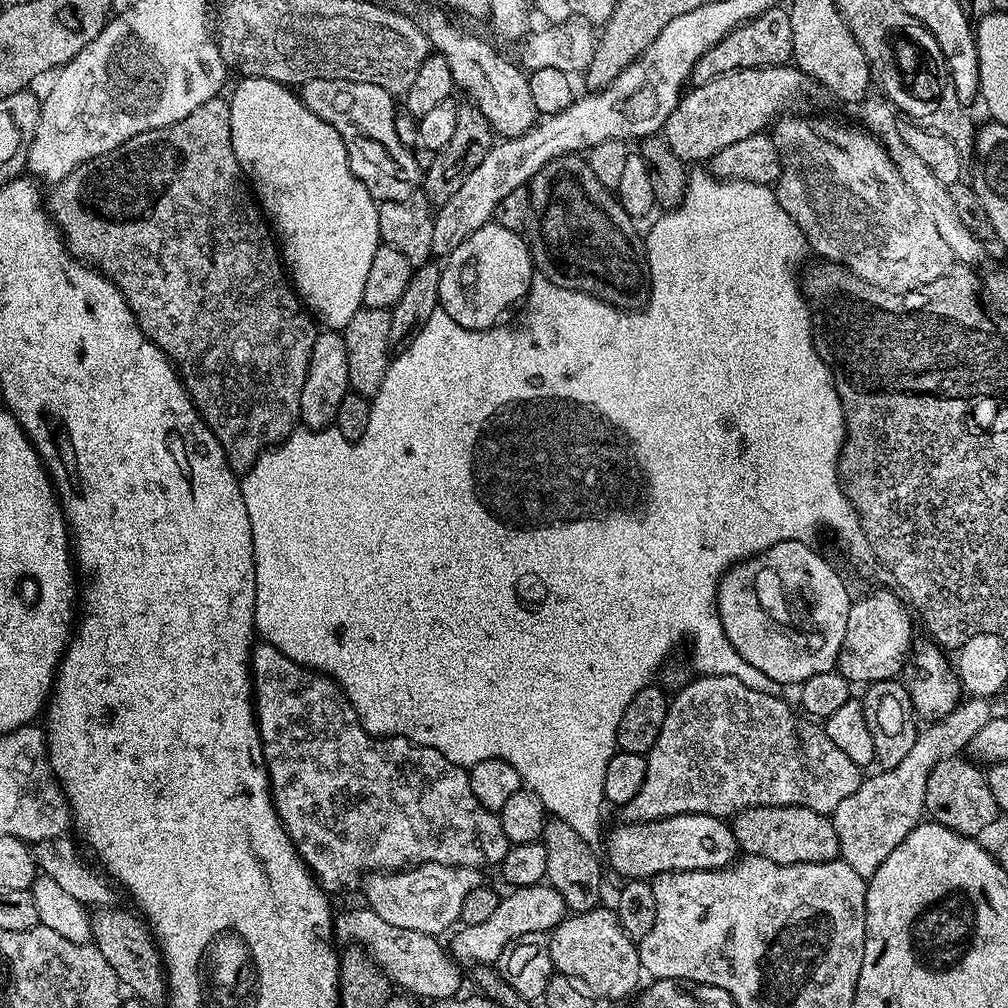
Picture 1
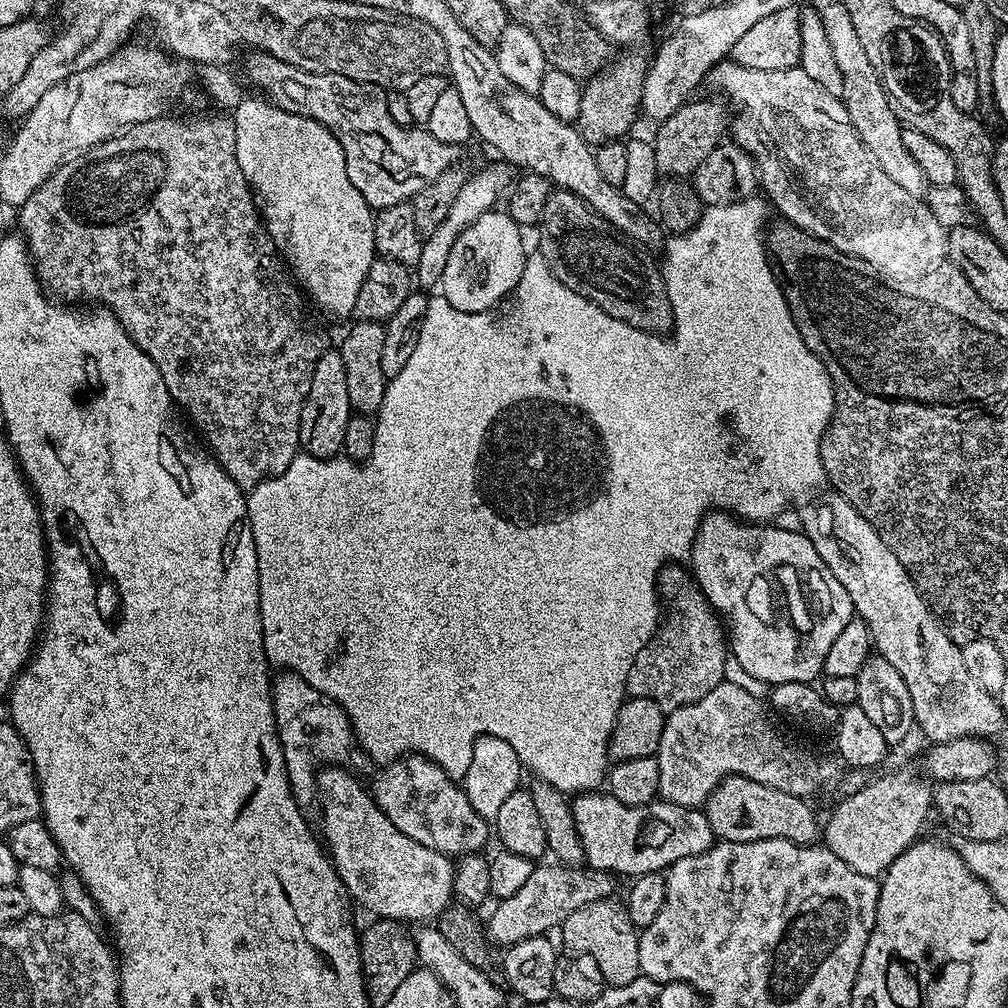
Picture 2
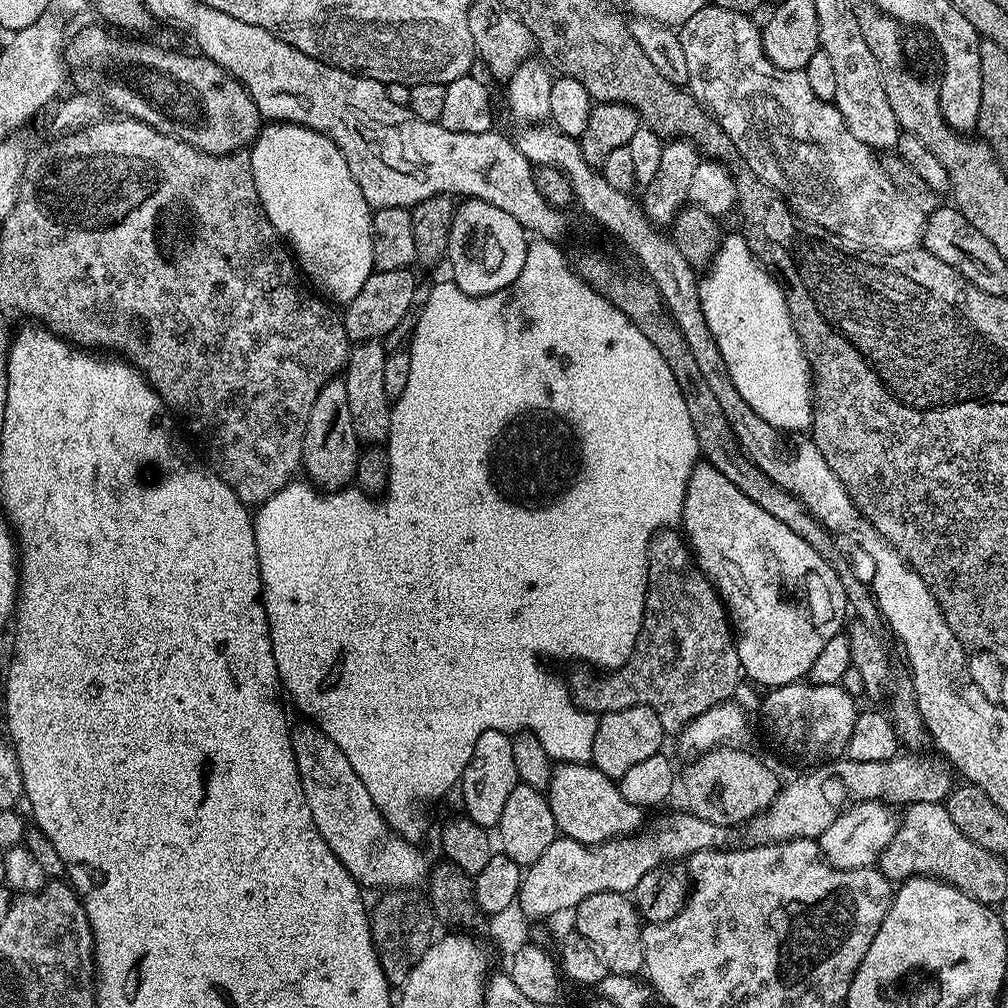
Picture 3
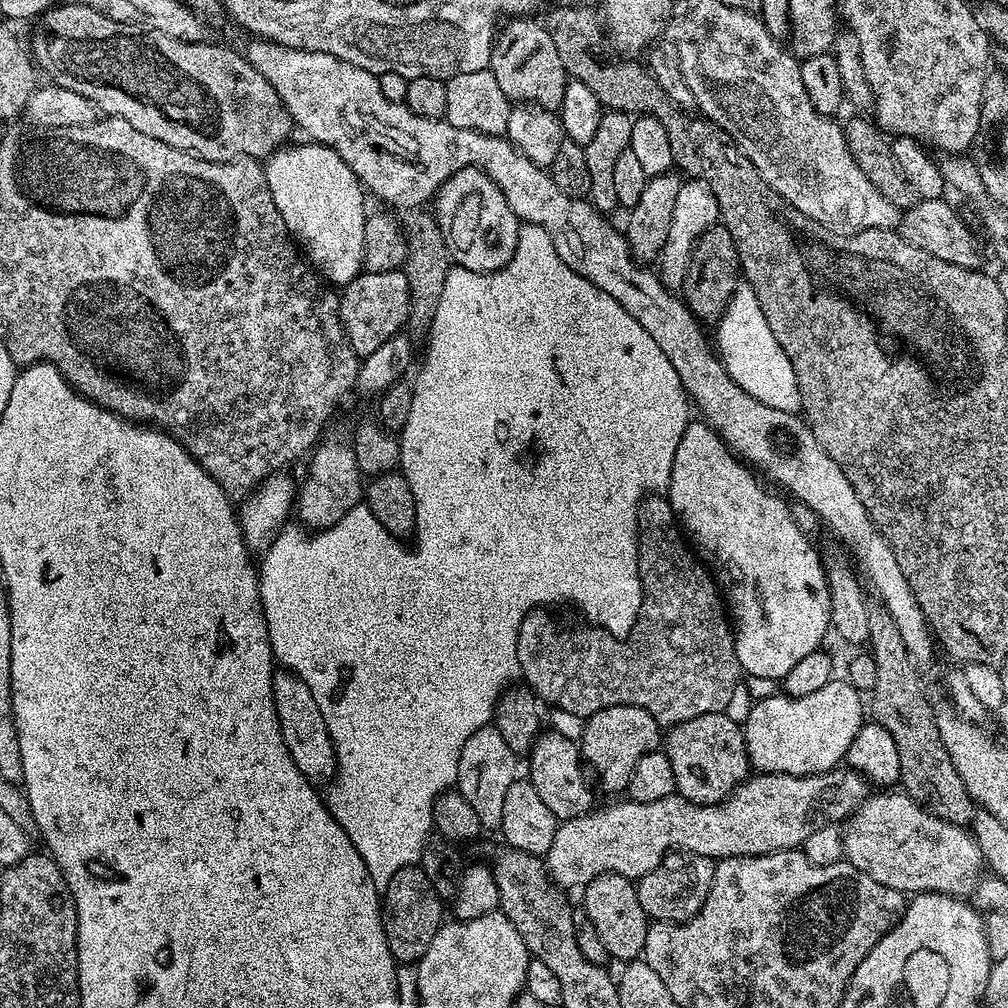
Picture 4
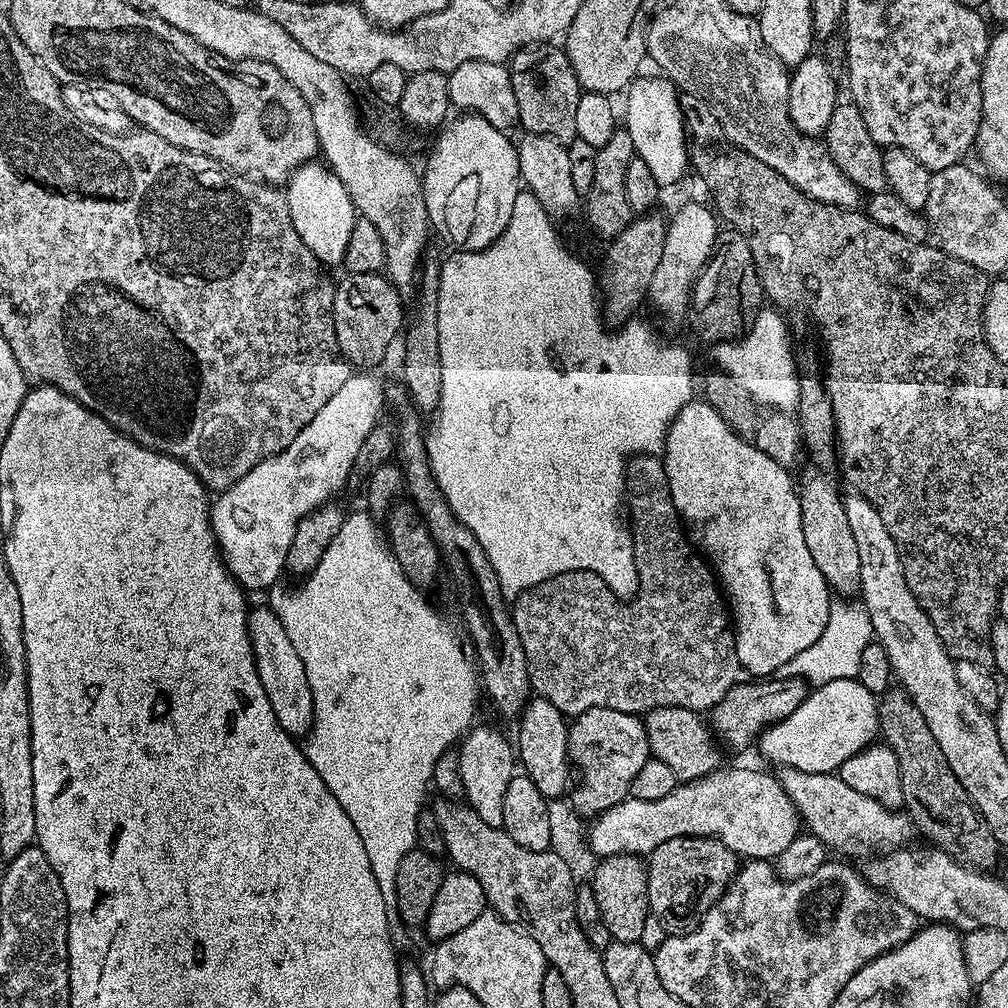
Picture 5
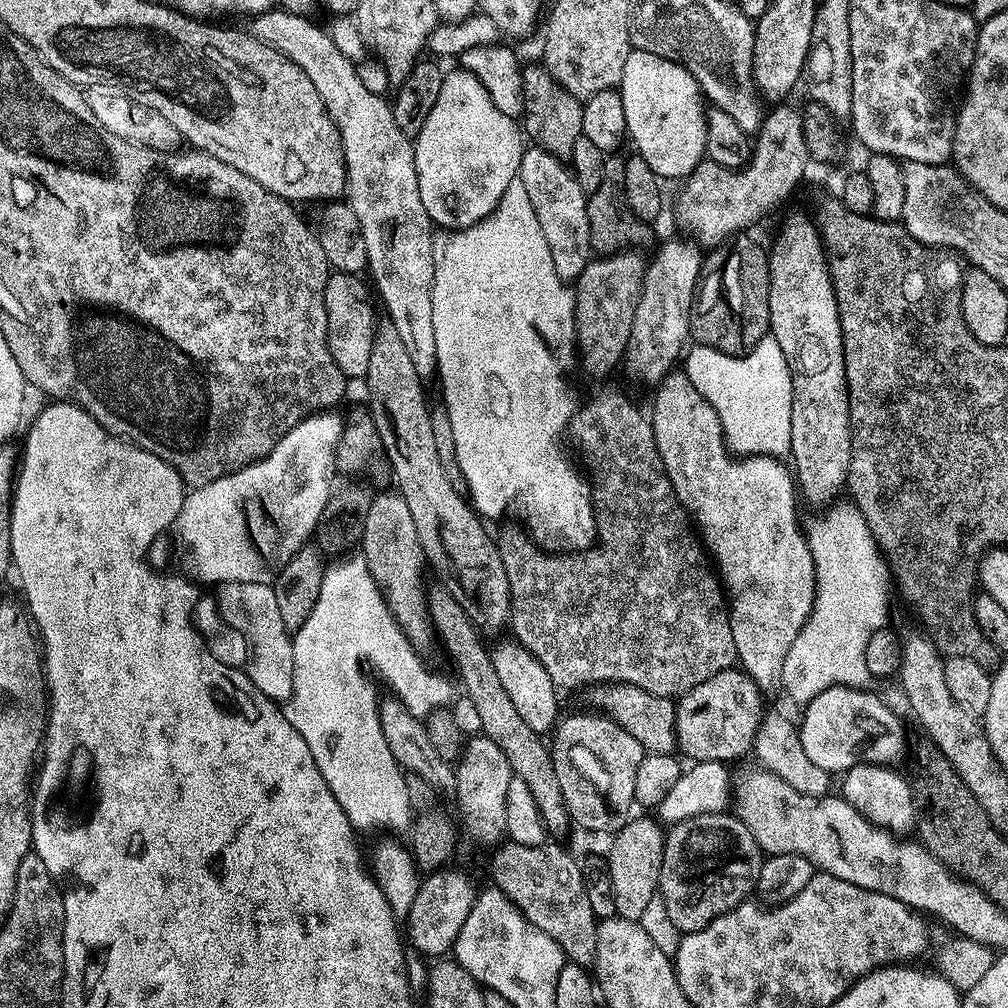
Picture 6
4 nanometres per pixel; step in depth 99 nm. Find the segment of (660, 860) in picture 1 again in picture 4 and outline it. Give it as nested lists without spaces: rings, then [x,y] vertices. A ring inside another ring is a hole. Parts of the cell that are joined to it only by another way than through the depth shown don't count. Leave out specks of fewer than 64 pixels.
[[[551,730],[541,731],[526,757],[526,763],[528,763],[527,779],[531,780],[534,790],[538,790],[543,804],[550,809],[550,814],[556,816],[557,821],[573,820],[583,812],[593,811],[592,788],[584,777],[586,768],[582,763],[577,741]]]

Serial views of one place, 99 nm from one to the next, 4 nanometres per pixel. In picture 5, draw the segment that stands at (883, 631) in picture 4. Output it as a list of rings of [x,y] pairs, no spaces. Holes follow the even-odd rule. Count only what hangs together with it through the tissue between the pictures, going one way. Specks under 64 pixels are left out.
[[[896,686],[879,697],[878,715],[879,735],[883,743],[894,750],[894,758],[898,758],[898,774],[902,778],[904,795],[903,811],[912,821],[915,831],[933,840],[939,851],[952,856],[957,863],[967,868],[992,870],[996,859],[1002,855],[1000,843],[972,805],[966,790],[962,790],[962,782],[954,778],[942,750],[938,750],[938,742],[934,742],[934,734],[930,734],[930,726],[926,726],[926,718],[922,718],[922,710],[914,706],[903,688]]]

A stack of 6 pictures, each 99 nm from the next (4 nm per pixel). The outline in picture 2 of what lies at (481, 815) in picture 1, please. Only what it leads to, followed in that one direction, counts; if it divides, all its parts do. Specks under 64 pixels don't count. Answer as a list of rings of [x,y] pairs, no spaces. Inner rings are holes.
[[[281,671],[272,681],[272,705],[276,711],[276,729],[282,742],[282,754],[288,771],[288,781],[292,792],[301,805],[308,806],[314,800],[314,767],[312,756],[324,760],[328,766],[344,766],[348,755],[354,752],[352,723],[336,700],[314,690],[298,674]],[[409,754],[401,756],[390,764],[379,769],[376,781],[370,784],[370,791],[376,804],[414,842],[422,842],[422,846],[442,852],[449,858],[479,853],[484,843],[490,840],[489,821],[483,820],[470,806],[470,798],[466,798],[463,787],[452,780],[442,770],[442,766],[425,756]]]

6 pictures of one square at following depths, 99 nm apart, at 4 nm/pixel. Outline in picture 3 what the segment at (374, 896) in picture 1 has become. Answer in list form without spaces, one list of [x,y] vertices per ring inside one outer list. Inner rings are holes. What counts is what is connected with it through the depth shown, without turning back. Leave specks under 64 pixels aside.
[[[312,728],[292,732],[292,749],[298,778],[306,794],[306,806],[310,806],[310,818],[314,818],[318,834],[326,838],[326,846],[334,850],[338,862],[350,870],[361,889],[419,889],[430,871],[430,860],[416,849],[419,847],[413,841],[403,840],[388,827],[378,806],[374,806],[374,798],[370,798],[370,790],[362,786],[362,778],[354,774],[354,766],[350,766],[346,754],[338,750],[331,735]]]

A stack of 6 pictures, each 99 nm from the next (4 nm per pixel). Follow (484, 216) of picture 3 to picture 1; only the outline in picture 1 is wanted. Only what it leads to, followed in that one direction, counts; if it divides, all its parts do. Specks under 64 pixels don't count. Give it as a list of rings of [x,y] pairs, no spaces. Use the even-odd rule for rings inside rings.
[[[489,222],[474,230],[474,234],[443,261],[439,307],[444,308],[458,326],[480,332],[493,327],[511,304],[519,305],[523,301],[532,285],[533,275],[529,241],[519,232]]]

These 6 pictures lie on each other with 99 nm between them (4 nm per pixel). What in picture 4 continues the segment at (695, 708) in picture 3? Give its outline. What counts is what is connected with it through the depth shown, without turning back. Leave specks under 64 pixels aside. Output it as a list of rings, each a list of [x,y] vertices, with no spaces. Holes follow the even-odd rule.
[[[649,494],[638,498],[636,504],[632,504],[632,548],[636,548],[636,552],[632,552],[632,564],[636,564],[636,584],[640,584],[640,604],[636,607],[636,612],[632,612],[632,624],[628,624],[628,632],[611,632],[608,624],[600,624],[600,620],[592,620],[592,616],[584,613],[584,608],[580,608],[576,600],[540,600],[540,604],[532,600],[530,609],[522,614],[522,619],[518,622],[516,657],[520,663],[521,681],[526,683],[543,703],[545,700],[552,708],[561,708],[570,714],[585,718],[610,706],[638,706],[649,712],[662,726],[681,724],[690,718],[698,718],[698,714],[722,712],[729,707],[727,704],[731,702],[732,695],[736,692],[736,683],[739,682],[740,676],[742,677],[742,669],[736,653],[734,628],[726,615],[726,604],[713,573],[703,563],[700,565],[696,561],[697,553],[690,547],[689,541],[680,540],[680,536],[682,537],[682,528],[667,495]]]

